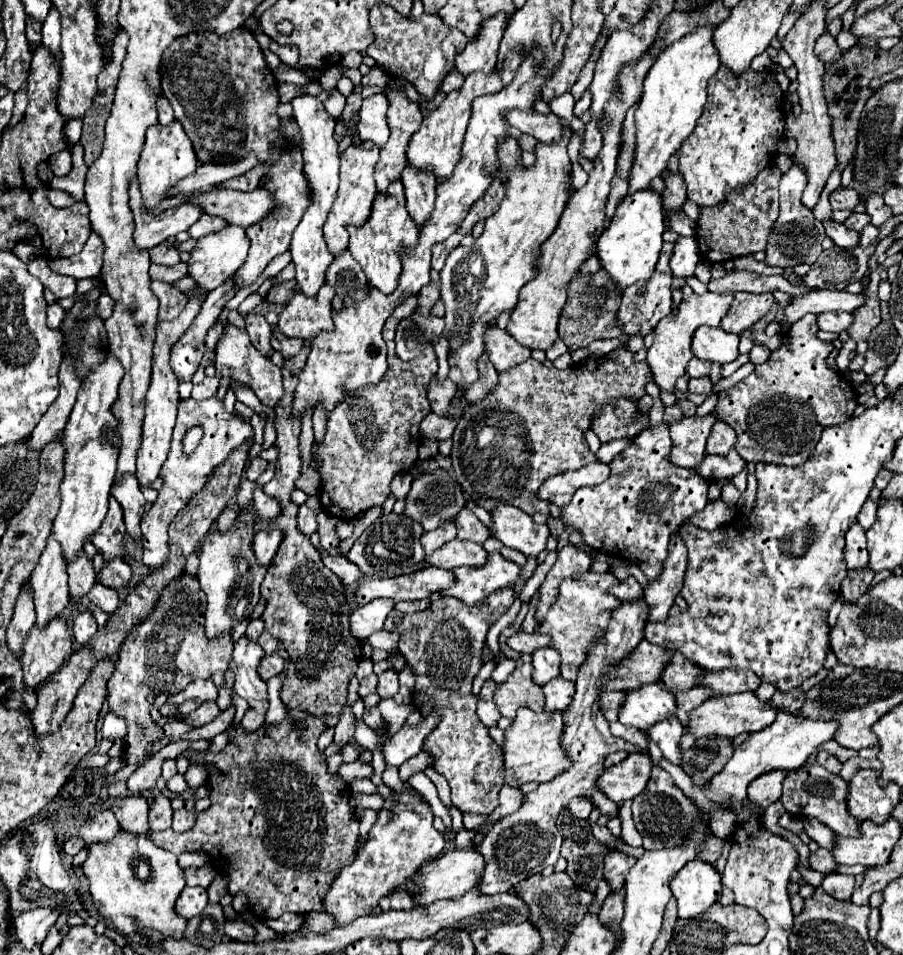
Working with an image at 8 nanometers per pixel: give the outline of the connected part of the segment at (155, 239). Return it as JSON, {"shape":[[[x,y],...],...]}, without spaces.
{"shape":[[[133,178],[129,184],[129,206],[135,216],[135,234],[133,234],[135,244],[145,250],[161,244],[169,236],[189,230],[189,226],[195,224],[203,214],[199,212],[199,208],[195,208],[195,204],[181,204],[157,216],[147,214],[141,194],[139,194],[137,178]]]}

